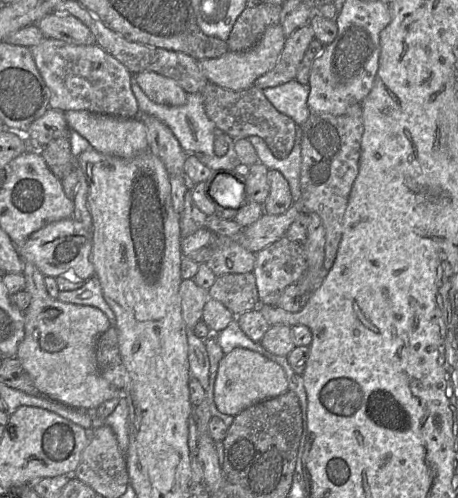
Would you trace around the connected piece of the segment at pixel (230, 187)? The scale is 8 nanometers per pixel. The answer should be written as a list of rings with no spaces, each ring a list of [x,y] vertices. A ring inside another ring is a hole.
[[[217,172],[209,194],[224,208],[242,207],[246,202],[245,186],[232,172]]]

